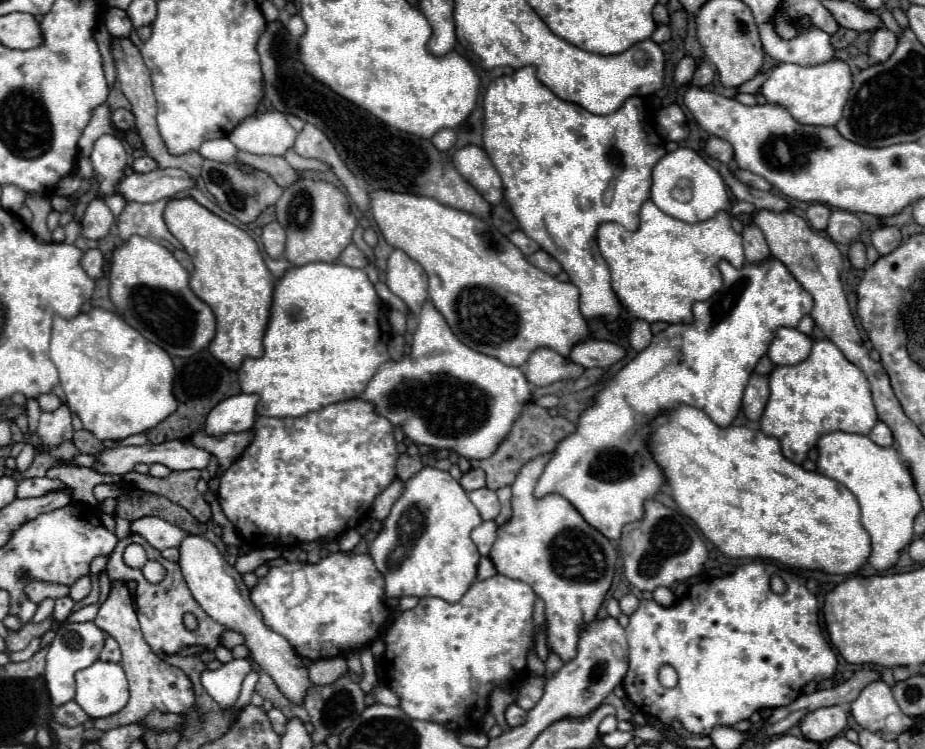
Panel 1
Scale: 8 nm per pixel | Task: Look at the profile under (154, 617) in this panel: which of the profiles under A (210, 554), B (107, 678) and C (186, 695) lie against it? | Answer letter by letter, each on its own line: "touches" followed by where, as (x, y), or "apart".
A: touches (196, 600)
B: apart
C: touches (140, 627)

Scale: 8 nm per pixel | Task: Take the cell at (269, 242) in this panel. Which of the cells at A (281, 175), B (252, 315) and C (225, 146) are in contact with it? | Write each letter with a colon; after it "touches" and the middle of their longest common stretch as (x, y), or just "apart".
A: apart
B: touches (260, 247)
C: apart

